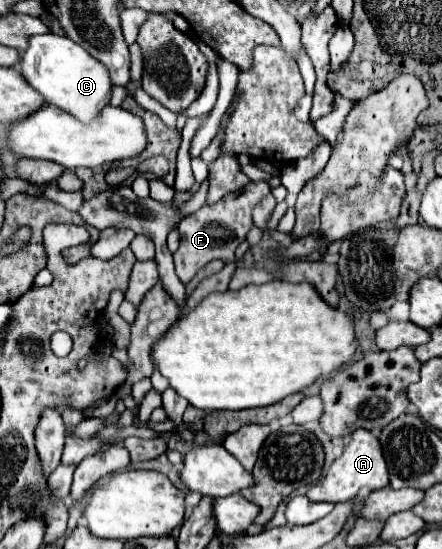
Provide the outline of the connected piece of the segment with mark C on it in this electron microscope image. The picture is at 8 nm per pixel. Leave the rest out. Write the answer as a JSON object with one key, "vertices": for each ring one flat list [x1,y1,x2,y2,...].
{"vertices":[[56,33,32,37,28,51,22,53,20,69,24,79,32,87,36,87,50,105,56,105,76,115,82,123,92,123,94,119,98,119,102,109,110,103,112,81,106,65,96,61,84,47,76,45,70,37,62,37]]}

